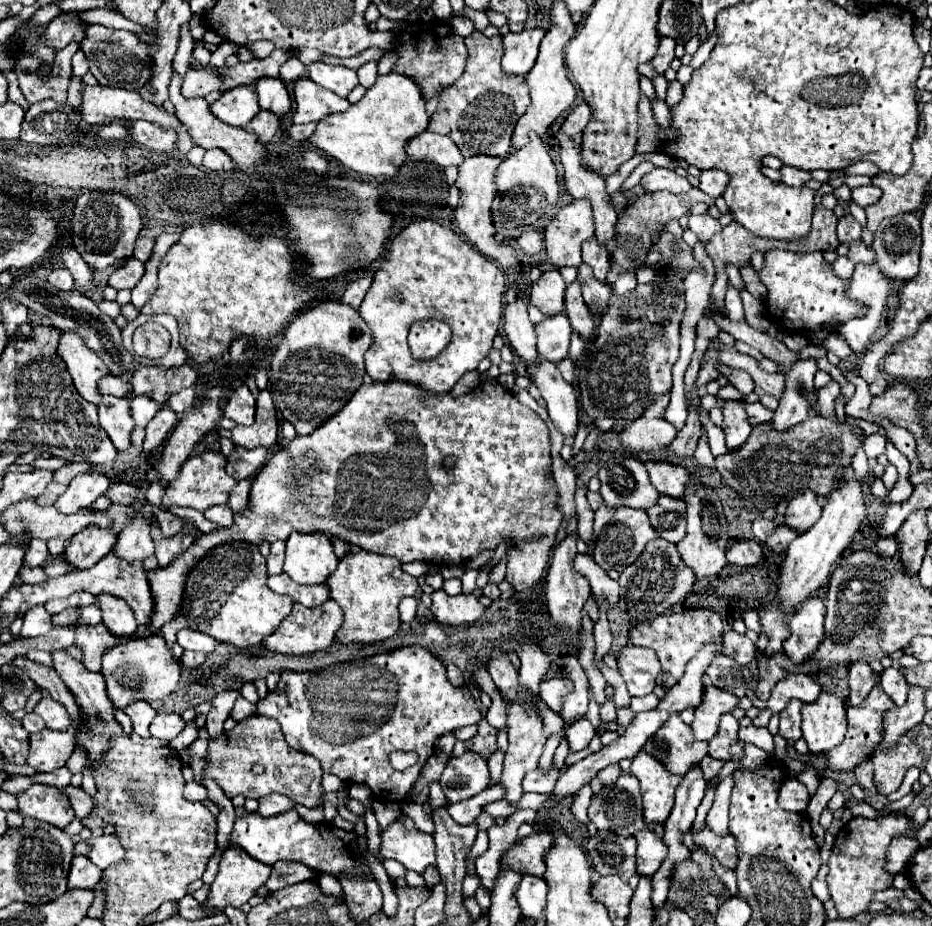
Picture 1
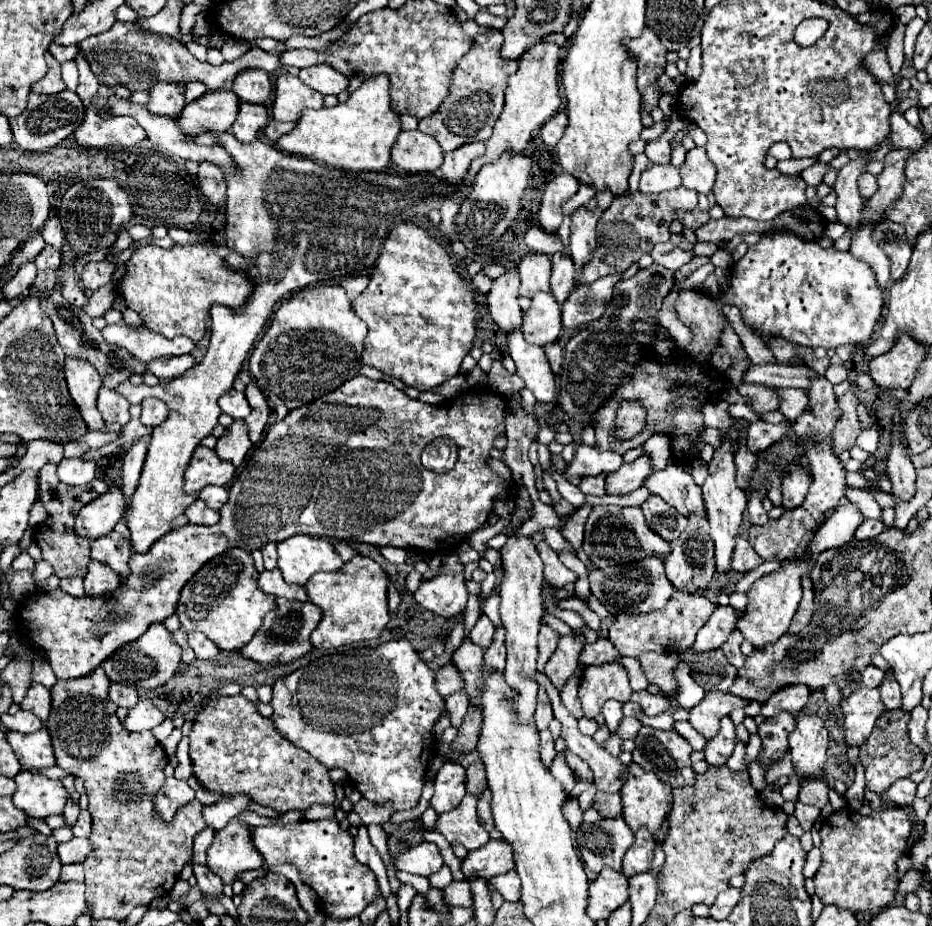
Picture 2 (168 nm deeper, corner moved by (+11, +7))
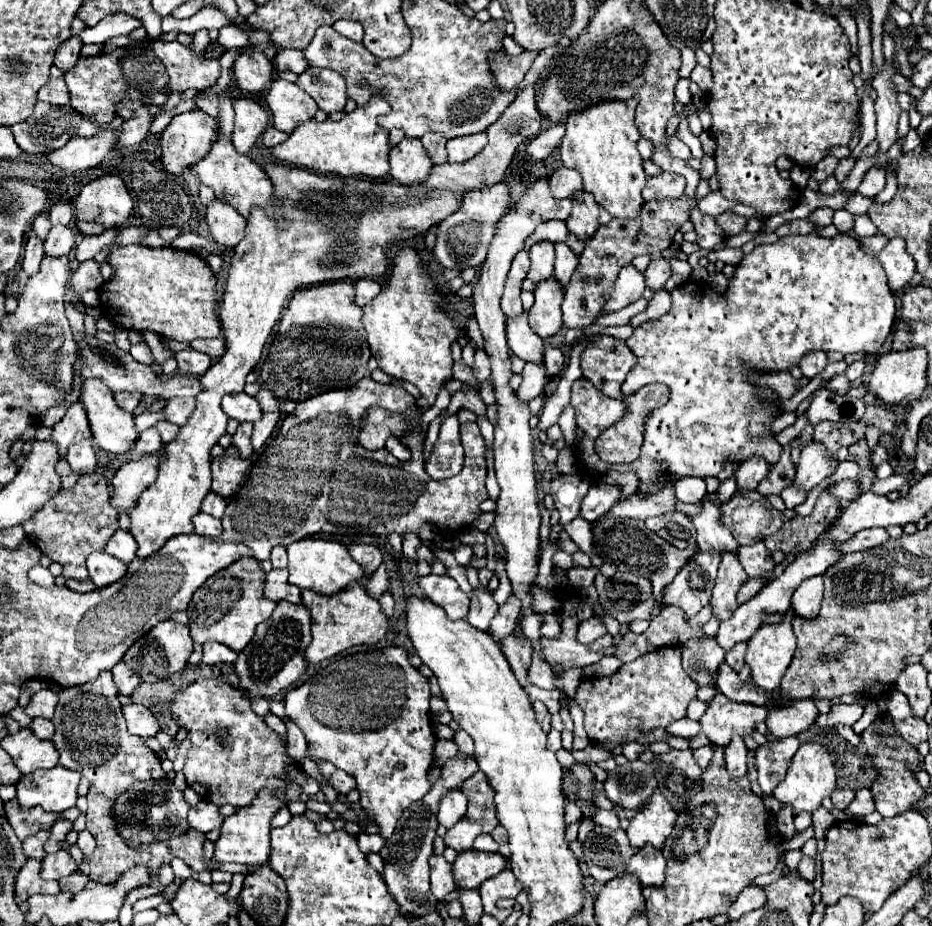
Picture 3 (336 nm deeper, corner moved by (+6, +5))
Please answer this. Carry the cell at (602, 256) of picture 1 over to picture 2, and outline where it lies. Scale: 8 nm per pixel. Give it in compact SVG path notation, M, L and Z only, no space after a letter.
M578 208L572 214L570 256L576 268L582 268L592 258L592 252L596 248L596 222L598 222L598 214L586 208Z

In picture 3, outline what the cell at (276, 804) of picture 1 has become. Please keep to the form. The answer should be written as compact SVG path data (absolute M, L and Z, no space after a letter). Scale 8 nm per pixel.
M201 800L197 806L193 806L189 810L189 826L193 826L195 830L201 832L209 832L215 828L221 828L225 816L219 812L219 806L215 806L213 802L205 802Z

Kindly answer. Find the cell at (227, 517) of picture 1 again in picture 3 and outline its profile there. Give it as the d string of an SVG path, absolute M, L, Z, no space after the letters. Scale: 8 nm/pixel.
M205 512L195 514L193 524L195 524L195 532L201 536L219 536L223 532L221 520L211 516L211 514L205 514Z

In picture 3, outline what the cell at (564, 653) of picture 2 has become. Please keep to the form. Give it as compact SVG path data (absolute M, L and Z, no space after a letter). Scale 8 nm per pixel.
M593 616L591 620L587 620L587 622L581 622L579 624L579 630L577 630L577 642L579 644L591 644L593 640L597 640L599 636L603 636L607 630L605 630L605 626L603 626L603 622L597 618L597 616Z

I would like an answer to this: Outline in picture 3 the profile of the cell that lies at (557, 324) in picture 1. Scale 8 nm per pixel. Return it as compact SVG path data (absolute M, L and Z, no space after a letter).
M551 278L549 282L539 282L535 294L535 304L529 310L529 326L531 330L547 340L559 334L563 326L561 302L563 302L563 286L557 286L557 280Z

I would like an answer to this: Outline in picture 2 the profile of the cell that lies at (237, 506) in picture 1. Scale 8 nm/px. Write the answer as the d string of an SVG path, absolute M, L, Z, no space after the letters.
M206 486L206 488L200 492L200 498L208 504L208 508L220 510L222 504L228 500L228 492L226 492L226 488L222 488L222 486Z

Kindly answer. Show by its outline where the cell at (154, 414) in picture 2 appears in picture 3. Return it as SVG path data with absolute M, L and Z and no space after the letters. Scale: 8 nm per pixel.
M171 398L163 408L165 420L177 426L183 426L189 414L193 412L193 406L195 406L195 398Z

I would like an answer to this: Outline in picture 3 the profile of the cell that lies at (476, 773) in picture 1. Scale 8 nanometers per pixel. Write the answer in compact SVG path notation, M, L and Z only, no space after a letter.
M461 788L445 790L439 804L439 824L445 828L451 828L465 816L465 810L467 810L467 798L463 790Z

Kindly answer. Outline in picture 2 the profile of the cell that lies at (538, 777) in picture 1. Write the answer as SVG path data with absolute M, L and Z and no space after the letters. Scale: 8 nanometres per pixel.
M550 730L539 731L540 736L540 752L542 752L542 760L544 764L552 764L554 760L555 740L550 734Z

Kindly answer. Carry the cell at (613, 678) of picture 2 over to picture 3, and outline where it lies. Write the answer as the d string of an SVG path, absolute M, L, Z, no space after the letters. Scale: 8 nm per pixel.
M661 648L623 664L613 676L585 678L577 688L577 704L585 712L585 732L591 742L611 750L625 740L637 740L639 732L649 732L685 716L687 704L695 698L697 684L681 668L681 648Z

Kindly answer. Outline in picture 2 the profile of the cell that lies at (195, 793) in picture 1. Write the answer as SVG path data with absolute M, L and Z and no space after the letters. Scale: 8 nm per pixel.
M168 778L164 788L160 788L160 792L156 792L154 796L154 804L156 804L156 812L160 816L160 820L168 822L172 820L172 816L176 816L178 808L182 808L184 804L194 800L194 790L188 786L186 780L176 780L176 778Z

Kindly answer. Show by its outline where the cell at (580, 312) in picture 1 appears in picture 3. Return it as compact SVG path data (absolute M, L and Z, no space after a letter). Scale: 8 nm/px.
M563 242L555 244L555 278L567 286L569 278L573 276L573 270L577 270L577 254L571 252L569 246L565 246Z

